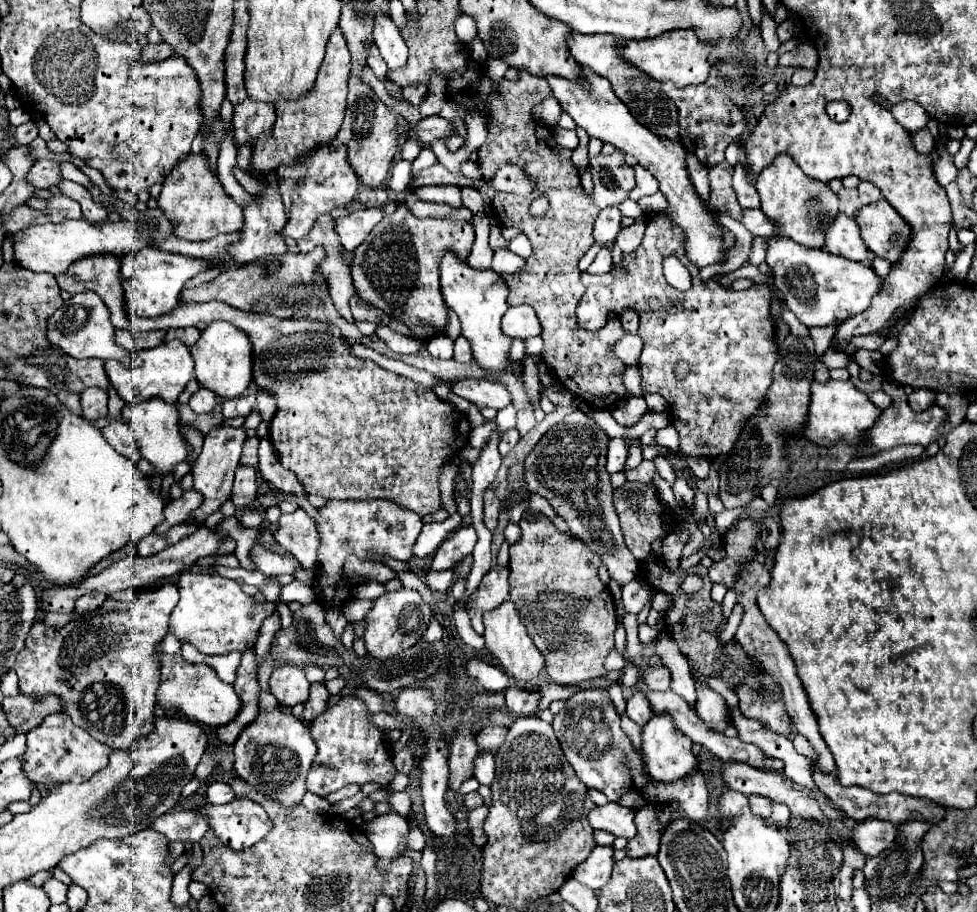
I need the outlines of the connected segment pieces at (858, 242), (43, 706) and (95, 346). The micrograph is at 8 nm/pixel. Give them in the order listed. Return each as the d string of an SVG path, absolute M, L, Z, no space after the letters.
M837 214L829 228L825 230L823 250L855 262L867 260L867 248L859 236L859 226L855 218Z
M55 694L33 698L33 696L13 696L13 698L3 698L3 714L7 718L7 722L11 724L11 728L15 730L15 734L27 734L33 728L37 728L47 716L61 712L63 704Z
M93 292L75 294L71 300L65 300L63 306L49 316L47 320L47 340L59 346L65 354L73 358L101 358L101 360L117 360L129 368L131 352L115 346L113 342L113 326L109 320L109 310L103 300Z

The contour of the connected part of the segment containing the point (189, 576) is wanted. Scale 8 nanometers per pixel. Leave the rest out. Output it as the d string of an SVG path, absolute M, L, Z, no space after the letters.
M185 570L177 582L179 588L179 604L171 614L171 622L169 622L169 632L173 632L179 640L187 640L191 642L199 652L203 654L229 654L233 650L245 652L251 644L257 642L257 634L261 628L261 622L273 614L275 610L275 602L263 602L259 604L253 596L247 596L241 586L235 580L223 578L219 574L199 574L199 572L189 572Z

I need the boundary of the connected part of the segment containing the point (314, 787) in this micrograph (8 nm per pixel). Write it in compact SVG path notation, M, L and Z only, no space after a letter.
M345 696L339 704L329 708L321 718L313 722L311 734L317 742L317 756L313 760L307 790L317 796L327 796L347 784L365 786L369 782L379 784L381 788L389 788L393 782L397 768L393 766L393 750L389 742L383 748L383 730L371 722L371 712L367 704L357 696Z

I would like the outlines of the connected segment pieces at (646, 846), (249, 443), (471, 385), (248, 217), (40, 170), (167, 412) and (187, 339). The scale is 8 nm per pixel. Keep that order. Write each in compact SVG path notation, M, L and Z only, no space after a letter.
M645 806L635 812L635 824L637 824L637 834L631 838L625 846L627 858L643 858L643 856L655 856L659 850L659 836L665 826L661 826L655 820L655 810Z
M247 438L245 446L243 446L243 454L241 454L241 464L243 466L257 466L257 446L259 446L259 438Z
M459 378L451 382L451 392L473 402L475 406L483 408L495 408L501 410L507 404L511 404L511 394L507 392L507 388L495 380L487 380L487 378Z
M265 174L265 178L261 178L261 180L269 182L267 198L261 198L257 204L243 208L245 224L243 224L243 230L239 232L241 240L237 244L229 246L229 256L233 258L235 266L245 266L245 264L253 264L253 262L267 262L271 256L287 252L287 246L285 246L281 234L277 234L277 230L281 230L281 226L285 226L285 210L283 210L277 178L275 178L275 174Z
M37 160L35 166L29 170L27 178L35 188L49 188L52 194L60 193L56 186L63 180L61 178L61 164L55 160Z
M149 400L149 402L143 402L141 406L141 412L133 412L131 420L127 422L129 428L133 430L135 434L135 442L139 446L139 452L145 460L151 462L151 466L155 468L155 472L159 474L169 474L173 472L173 468L187 460L189 456L189 450L187 450L187 442L179 430L179 414L177 414L177 408L173 404L167 404L167 402L159 402L159 400Z
M181 328L181 330L167 330L165 332L165 338L163 338L163 342L169 342L169 340L181 340L181 342L185 342L187 346L191 344L191 342L197 342L197 338L201 336L201 332L197 330L197 328Z

